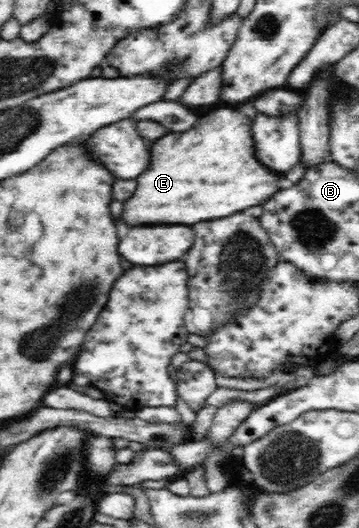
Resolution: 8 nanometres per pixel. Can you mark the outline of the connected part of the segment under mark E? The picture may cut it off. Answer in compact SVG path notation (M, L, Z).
M220 108L200 118L198 124L186 134L168 134L150 146L150 166L136 176L136 190L124 200L122 214L116 224L140 226L140 224L198 224L216 218L224 218L258 205L262 198L270 198L276 192L276 180L252 160L252 136L250 120L236 110Z

